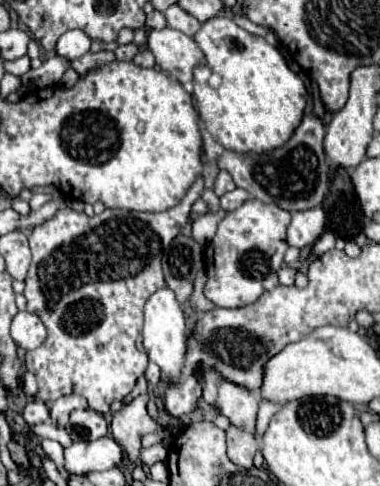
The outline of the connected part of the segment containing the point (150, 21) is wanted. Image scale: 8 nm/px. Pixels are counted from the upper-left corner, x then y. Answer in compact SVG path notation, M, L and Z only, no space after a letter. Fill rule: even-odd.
M156 9L152 13L148 13L148 17L146 17L146 29L162 29L162 27L166 27L164 13L156 11Z

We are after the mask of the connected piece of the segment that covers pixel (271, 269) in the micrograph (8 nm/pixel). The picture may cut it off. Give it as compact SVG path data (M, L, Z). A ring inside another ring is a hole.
M248 199L242 207L226 213L220 221L214 239L207 244L207 252L214 254L213 264L206 268L208 281L204 295L216 305L226 309L238 309L254 303L262 293L280 285L278 271L284 265L284 253L288 249L286 229L290 225L292 213L268 205L260 199Z

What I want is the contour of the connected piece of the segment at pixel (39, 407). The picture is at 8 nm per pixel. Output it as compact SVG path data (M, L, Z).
M34 399L34 401L30 401L30 403L24 407L22 417L24 417L24 421L26 421L28 425L46 423L46 421L50 419L50 409L48 409L48 405L46 405L44 401Z

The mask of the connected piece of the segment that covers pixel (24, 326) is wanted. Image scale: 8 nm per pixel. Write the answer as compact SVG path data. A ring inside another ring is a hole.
M18 311L12 319L12 339L22 349L36 349L46 339L46 327L36 313Z

